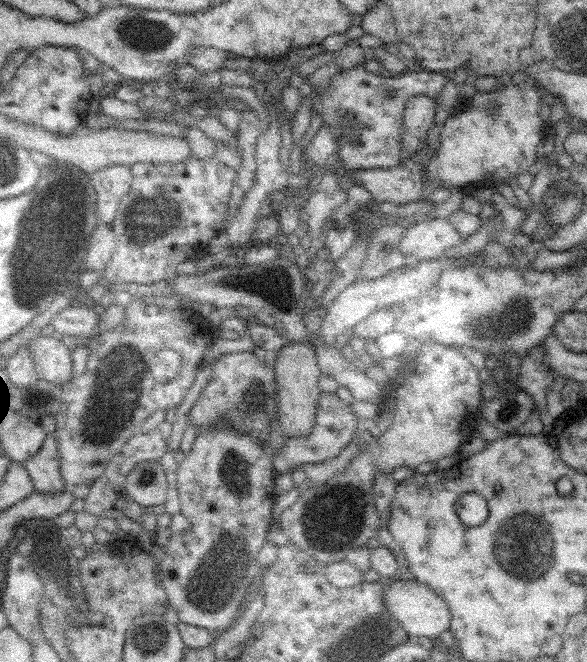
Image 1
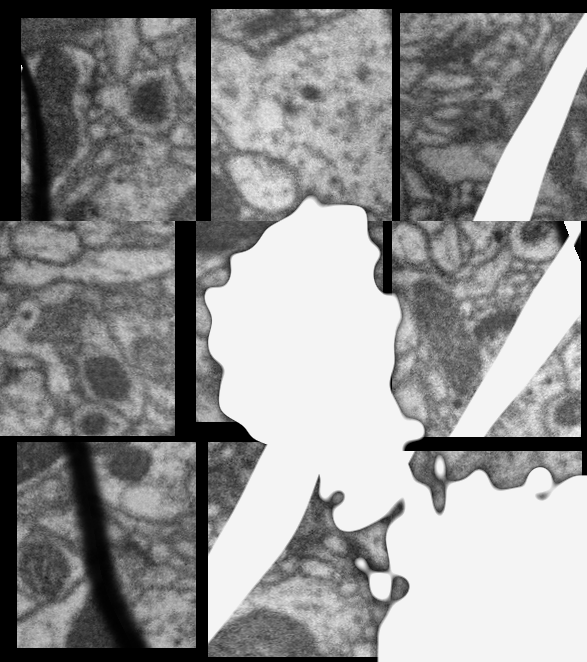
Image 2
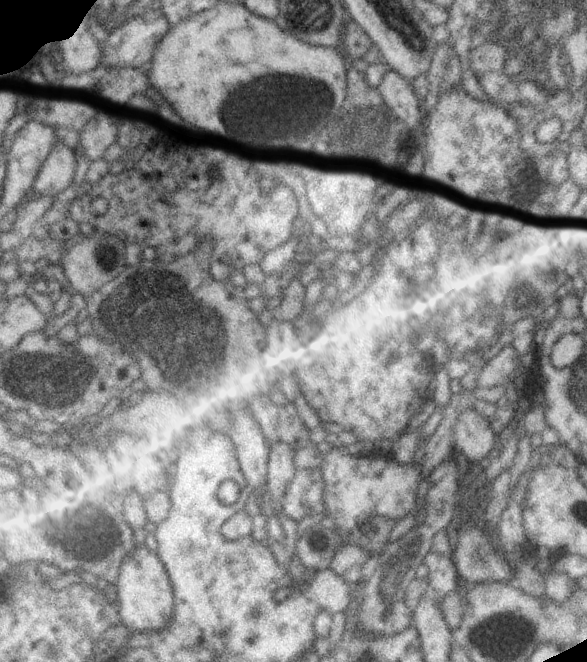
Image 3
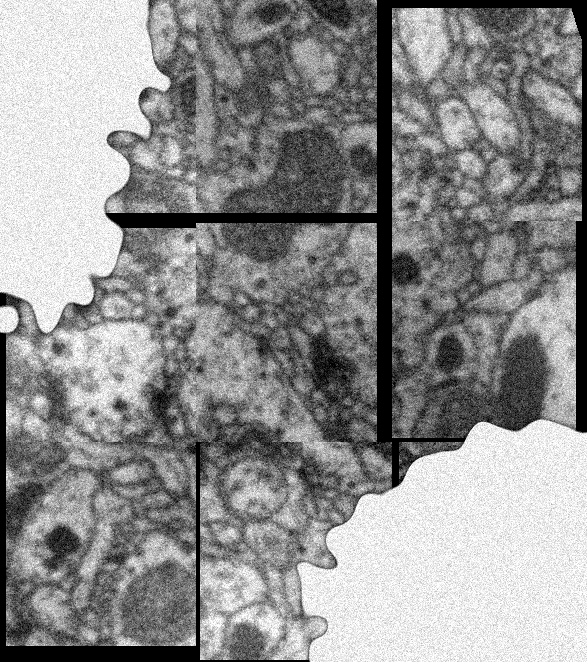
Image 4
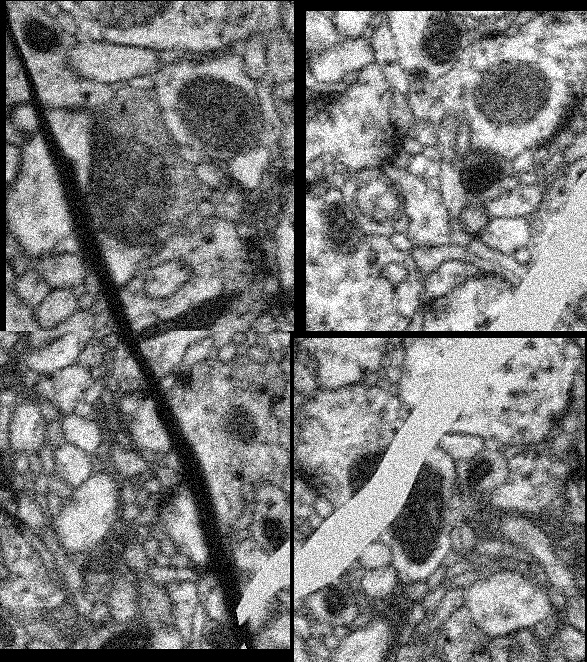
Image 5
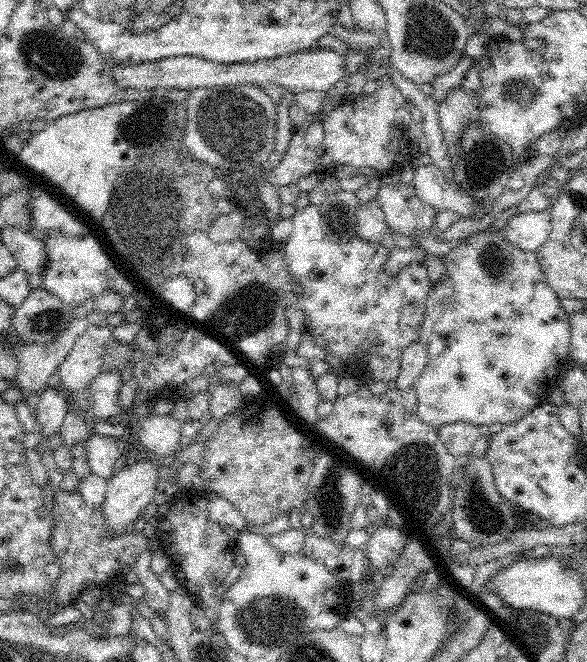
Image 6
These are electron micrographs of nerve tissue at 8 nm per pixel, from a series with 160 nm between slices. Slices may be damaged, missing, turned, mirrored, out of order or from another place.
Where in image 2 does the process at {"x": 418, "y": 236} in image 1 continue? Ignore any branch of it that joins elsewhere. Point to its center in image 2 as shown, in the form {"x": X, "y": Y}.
{"x": 45, "y": 242}

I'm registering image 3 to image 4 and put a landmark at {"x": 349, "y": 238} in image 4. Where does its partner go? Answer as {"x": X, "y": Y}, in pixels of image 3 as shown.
{"x": 183, "y": 265}

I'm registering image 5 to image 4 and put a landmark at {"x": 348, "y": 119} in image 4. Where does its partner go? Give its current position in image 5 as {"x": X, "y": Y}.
{"x": 166, "y": 467}

